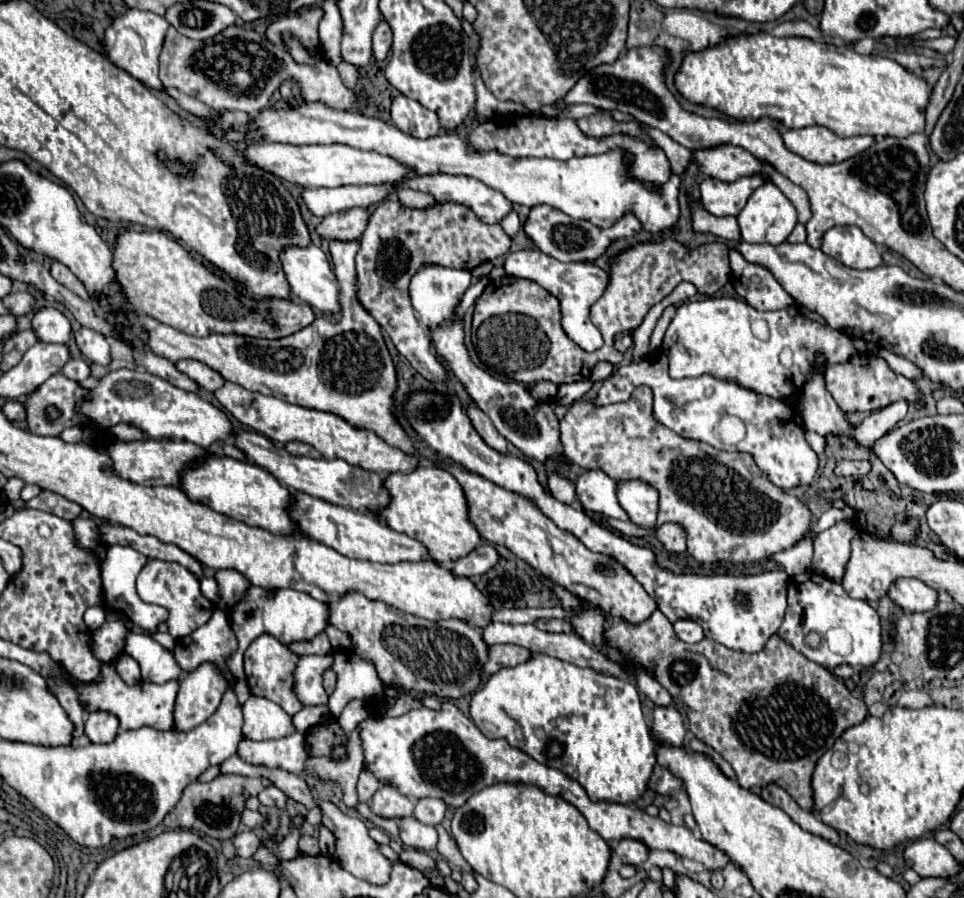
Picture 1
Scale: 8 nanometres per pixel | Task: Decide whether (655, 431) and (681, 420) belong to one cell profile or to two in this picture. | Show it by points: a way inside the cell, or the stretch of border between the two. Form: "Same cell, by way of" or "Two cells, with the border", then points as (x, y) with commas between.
Two cells, with the border (652, 390), (653, 413), (656, 420), (665, 424), (670, 430), (682, 436), (682, 438), (705, 442), (712, 446)

